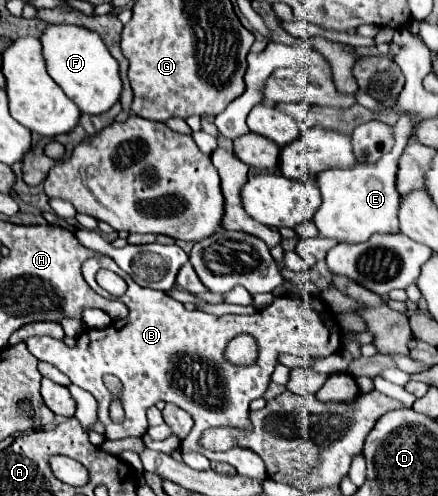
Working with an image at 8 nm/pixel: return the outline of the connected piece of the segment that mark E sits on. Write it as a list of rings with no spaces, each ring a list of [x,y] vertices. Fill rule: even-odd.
[[[402,113],[394,125],[396,145],[394,151],[384,155],[378,163],[356,163],[352,169],[324,169],[316,175],[318,189],[322,193],[322,203],[314,213],[314,223],[322,237],[332,237],[348,243],[368,241],[372,233],[396,233],[398,231],[398,207],[400,193],[396,191],[396,171],[400,151],[408,145],[414,135],[416,119],[410,113]]]

